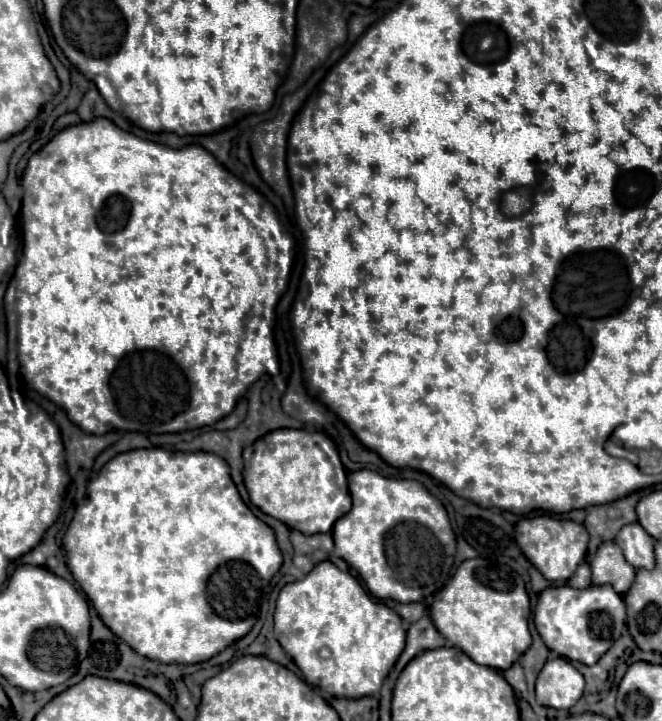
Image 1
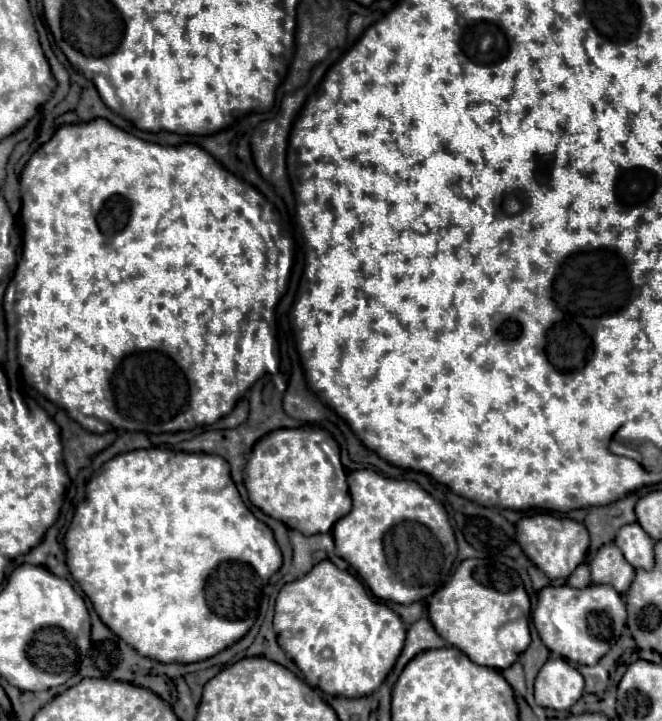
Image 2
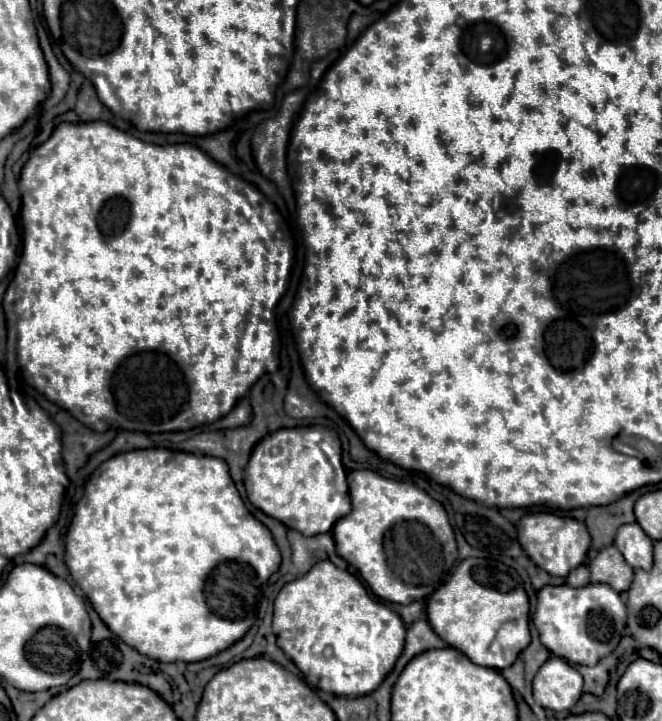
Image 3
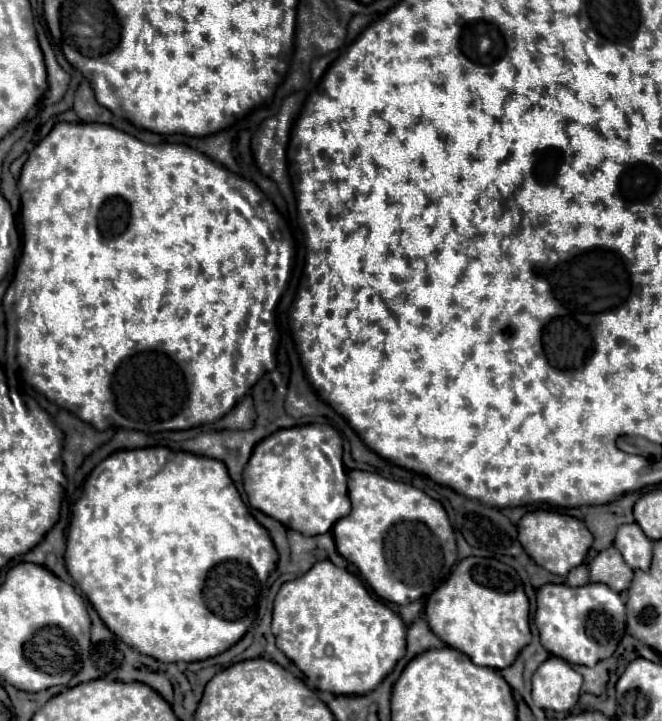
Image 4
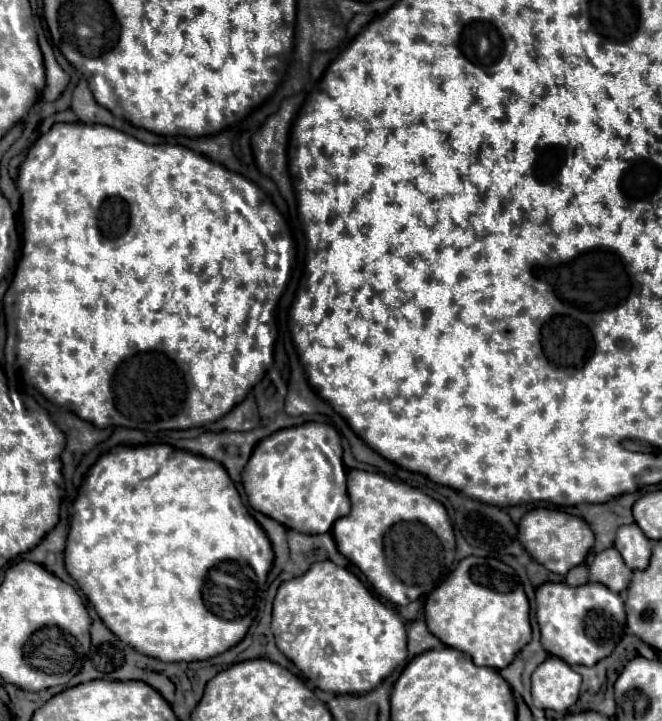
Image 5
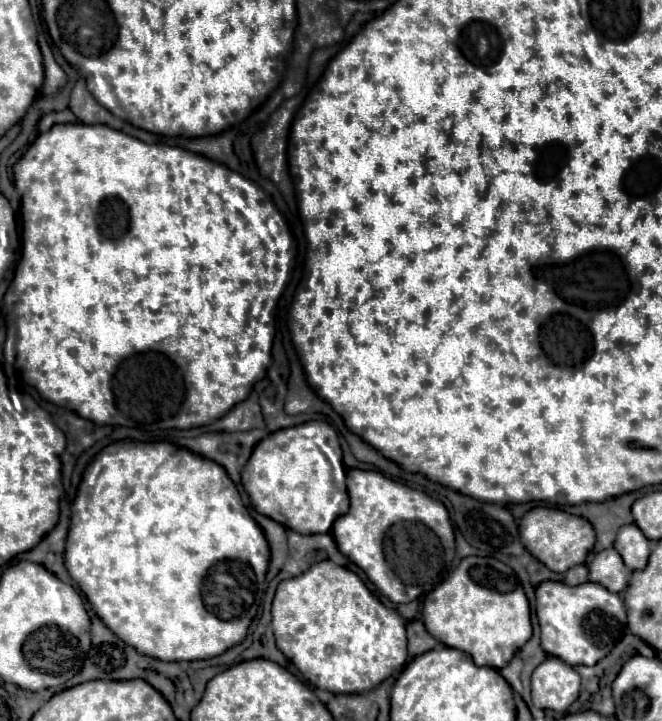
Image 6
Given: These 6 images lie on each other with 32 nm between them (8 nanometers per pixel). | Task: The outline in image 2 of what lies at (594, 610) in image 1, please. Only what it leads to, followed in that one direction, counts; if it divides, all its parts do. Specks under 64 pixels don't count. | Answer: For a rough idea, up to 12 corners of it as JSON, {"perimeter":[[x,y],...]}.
{"perimeter":[[608,584],[546,586],[532,620],[548,650],[594,666],[626,606]]}

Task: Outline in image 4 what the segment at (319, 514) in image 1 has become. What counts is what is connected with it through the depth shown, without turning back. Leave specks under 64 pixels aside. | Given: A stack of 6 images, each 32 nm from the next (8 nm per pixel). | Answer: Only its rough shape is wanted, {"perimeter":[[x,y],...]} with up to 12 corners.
{"perimeter":[[284,428],[244,468],[250,506],[304,536],[350,512],[338,432]]}

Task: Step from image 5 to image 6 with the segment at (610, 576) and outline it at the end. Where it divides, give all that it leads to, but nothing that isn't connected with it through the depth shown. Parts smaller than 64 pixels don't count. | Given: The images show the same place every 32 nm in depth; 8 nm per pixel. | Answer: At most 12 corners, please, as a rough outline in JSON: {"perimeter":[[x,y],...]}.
{"perimeter":[[614,548],[588,564],[588,580],[610,592],[628,586],[632,570]]}

